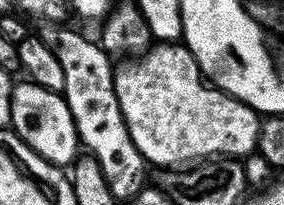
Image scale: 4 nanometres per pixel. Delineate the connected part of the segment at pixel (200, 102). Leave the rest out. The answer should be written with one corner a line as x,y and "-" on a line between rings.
160,42
139,60
137,68
119,73
114,81
124,124
149,165
179,169
195,165
195,160
247,158
257,151
261,117
247,104
209,86
187,47

